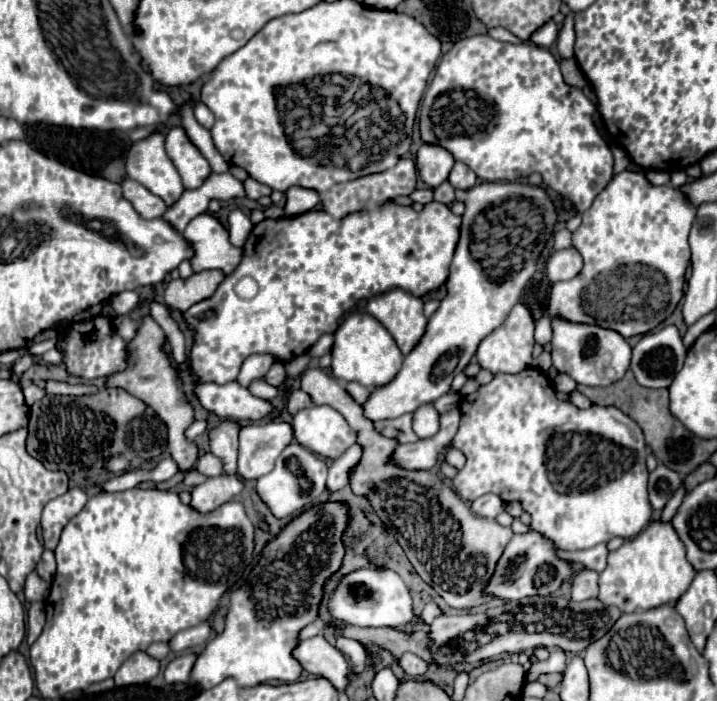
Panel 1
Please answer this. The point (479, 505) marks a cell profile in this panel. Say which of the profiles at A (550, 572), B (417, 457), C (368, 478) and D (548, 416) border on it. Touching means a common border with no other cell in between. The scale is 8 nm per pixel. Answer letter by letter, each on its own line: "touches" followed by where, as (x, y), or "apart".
A: apart
B: apart
C: touches (478, 514)
D: touches (487, 493)

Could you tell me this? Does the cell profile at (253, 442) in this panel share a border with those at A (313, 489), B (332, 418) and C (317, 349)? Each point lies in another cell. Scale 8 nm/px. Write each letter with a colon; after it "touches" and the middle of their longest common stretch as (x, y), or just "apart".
A: touches (274, 460)
B: touches (292, 429)
C: apart

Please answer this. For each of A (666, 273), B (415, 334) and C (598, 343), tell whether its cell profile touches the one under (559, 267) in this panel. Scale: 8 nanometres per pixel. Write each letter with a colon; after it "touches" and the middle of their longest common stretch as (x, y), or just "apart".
A: touches (579, 271)
B: apart
C: apart

